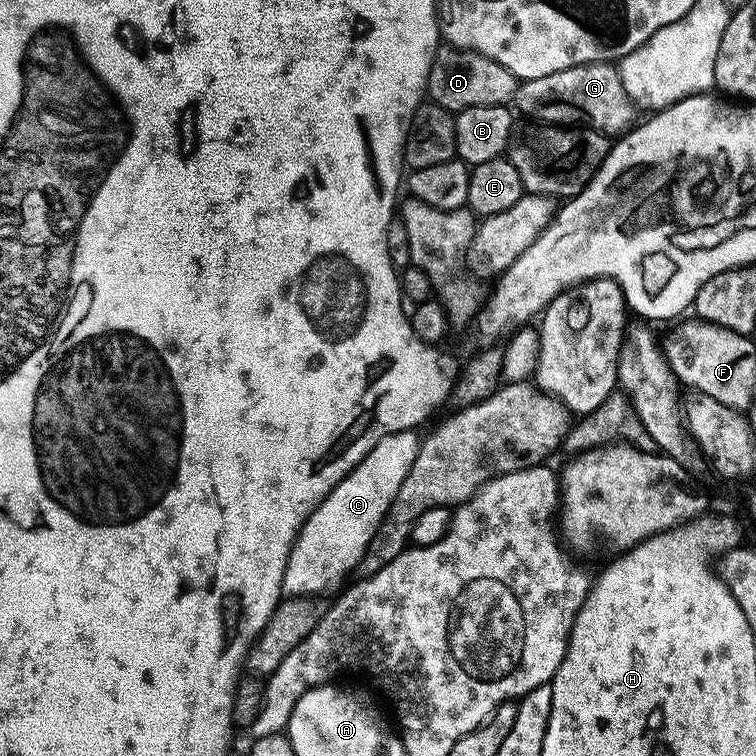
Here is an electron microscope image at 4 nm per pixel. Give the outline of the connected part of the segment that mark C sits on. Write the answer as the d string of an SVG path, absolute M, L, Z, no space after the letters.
M409 430L382 438L370 454L361 456L360 461L353 464L350 475L342 478L342 482L332 488L331 494L308 515L296 534L282 577L289 597L315 597L315 592L342 579L364 559L369 542L384 521L384 515L394 502L410 466L414 466L421 441L421 437L416 435L415 431Z

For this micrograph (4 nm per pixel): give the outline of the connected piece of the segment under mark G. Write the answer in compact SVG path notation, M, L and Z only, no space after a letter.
M611 63L578 64L554 74L546 74L542 78L525 80L516 89L514 108L517 113L545 116L548 119L545 121L552 122L556 116L556 100L560 104L577 108L592 123L589 125L598 132L620 134L633 123L634 106L625 94L619 71Z

